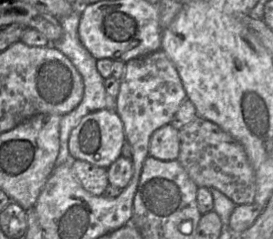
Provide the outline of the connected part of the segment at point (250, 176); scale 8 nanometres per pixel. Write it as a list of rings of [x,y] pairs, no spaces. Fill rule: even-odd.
[[[200,116],[179,130],[180,151],[177,160],[197,187],[215,188],[236,205],[255,200],[255,173],[243,146],[218,125]]]

